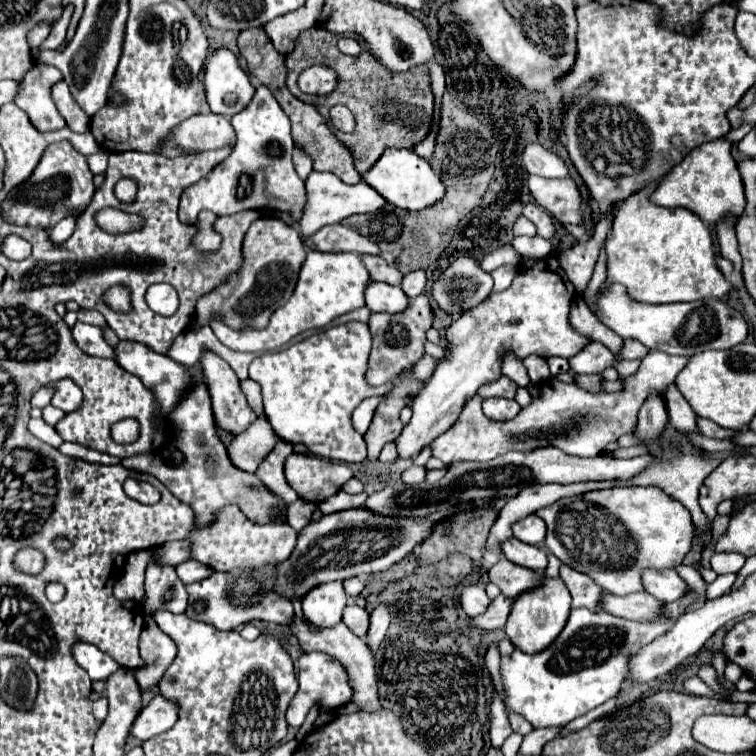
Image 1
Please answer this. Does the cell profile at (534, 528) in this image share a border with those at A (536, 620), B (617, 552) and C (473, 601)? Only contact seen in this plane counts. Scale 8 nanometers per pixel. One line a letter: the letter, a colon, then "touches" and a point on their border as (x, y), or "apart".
A: apart
B: touches (545, 530)
C: apart

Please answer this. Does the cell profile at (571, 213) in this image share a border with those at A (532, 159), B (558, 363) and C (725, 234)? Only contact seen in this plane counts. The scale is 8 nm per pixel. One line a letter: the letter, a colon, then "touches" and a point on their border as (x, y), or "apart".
A: touches (547, 177)
B: apart
C: apart

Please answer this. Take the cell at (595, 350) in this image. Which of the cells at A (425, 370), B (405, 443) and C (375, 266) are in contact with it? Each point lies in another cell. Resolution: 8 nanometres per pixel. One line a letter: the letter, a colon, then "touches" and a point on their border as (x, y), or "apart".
A: apart
B: touches (579, 352)
C: apart

